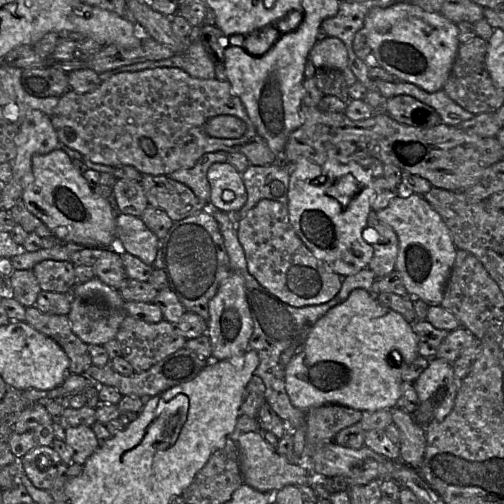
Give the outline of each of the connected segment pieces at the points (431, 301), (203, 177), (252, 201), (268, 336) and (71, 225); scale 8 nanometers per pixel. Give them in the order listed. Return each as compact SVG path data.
M411 194L406 198L397 197L387 207L375 212L378 218L388 224L397 235L399 251L395 269L401 274L410 298L421 299L429 306L441 305L457 248L450 230L439 213L418 194Z
M226 152L206 153L192 168L176 170L168 177L188 186L201 201L210 203L211 187L207 179L207 171L214 163L225 163L226 156Z
M275 163L266 166L249 167L241 174L247 193L247 201L235 218L245 216L257 202L269 199L288 205L290 167L293 164Z
M219 209L217 210L218 211L214 212L212 216L216 219L223 236L224 246L230 260L230 266L244 281L246 298L253 320L254 327L249 340L249 348L255 350L259 357L259 365L255 370L255 375L259 376L265 384L266 402L290 429L296 429L306 422L306 412L292 404L286 391L285 369L287 364L299 350L302 342L314 324L328 310L346 300L354 289L362 288L371 292L372 285L377 277L371 269L365 268L354 275L344 277L339 293L329 302L304 307L290 306L260 285L249 273L243 247L237 238L237 225L234 223L232 224L227 216L227 212L223 212Z
M63 150L32 158L33 181L24 189L21 201L63 243L85 247L111 247L116 239L115 205L96 195L90 184L75 168L71 158Z

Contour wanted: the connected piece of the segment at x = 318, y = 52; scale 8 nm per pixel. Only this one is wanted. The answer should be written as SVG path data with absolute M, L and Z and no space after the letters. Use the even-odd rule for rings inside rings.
M326 37L313 45L309 52L310 61L317 69L337 69L348 67L345 44L338 38Z

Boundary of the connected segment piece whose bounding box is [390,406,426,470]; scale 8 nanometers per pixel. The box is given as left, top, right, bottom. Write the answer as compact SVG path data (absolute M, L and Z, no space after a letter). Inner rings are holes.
M395 406L390 411L393 422L401 432L400 461L418 470L426 448L424 428L404 409Z

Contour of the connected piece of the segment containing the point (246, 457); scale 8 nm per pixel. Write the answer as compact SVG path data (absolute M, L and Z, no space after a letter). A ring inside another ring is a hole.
M260 432L242 434L238 441L239 460L244 482L260 492L278 491L287 485L307 485L309 471L305 466L289 462L277 453L276 448L269 444Z

